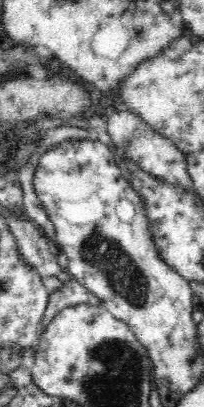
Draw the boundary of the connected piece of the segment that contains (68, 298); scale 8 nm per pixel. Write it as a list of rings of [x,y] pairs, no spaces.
[[[63,270],[57,274],[57,278],[62,283],[60,288],[53,293],[50,293],[48,306],[45,313],[37,326],[37,335],[42,336],[44,329],[49,325],[49,322],[65,307],[71,307],[78,303],[88,303],[94,306],[102,306],[99,298],[94,297],[92,293],[83,287],[77,280],[71,279],[73,275]]]

